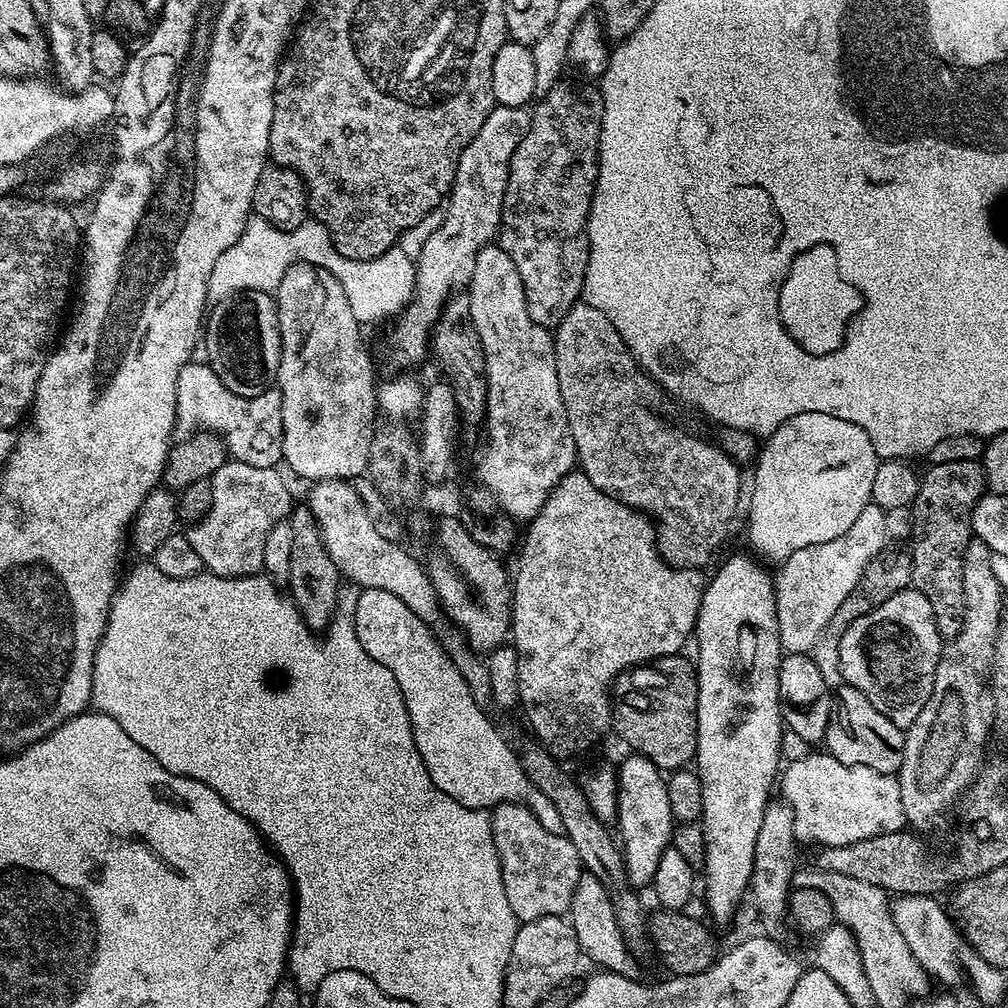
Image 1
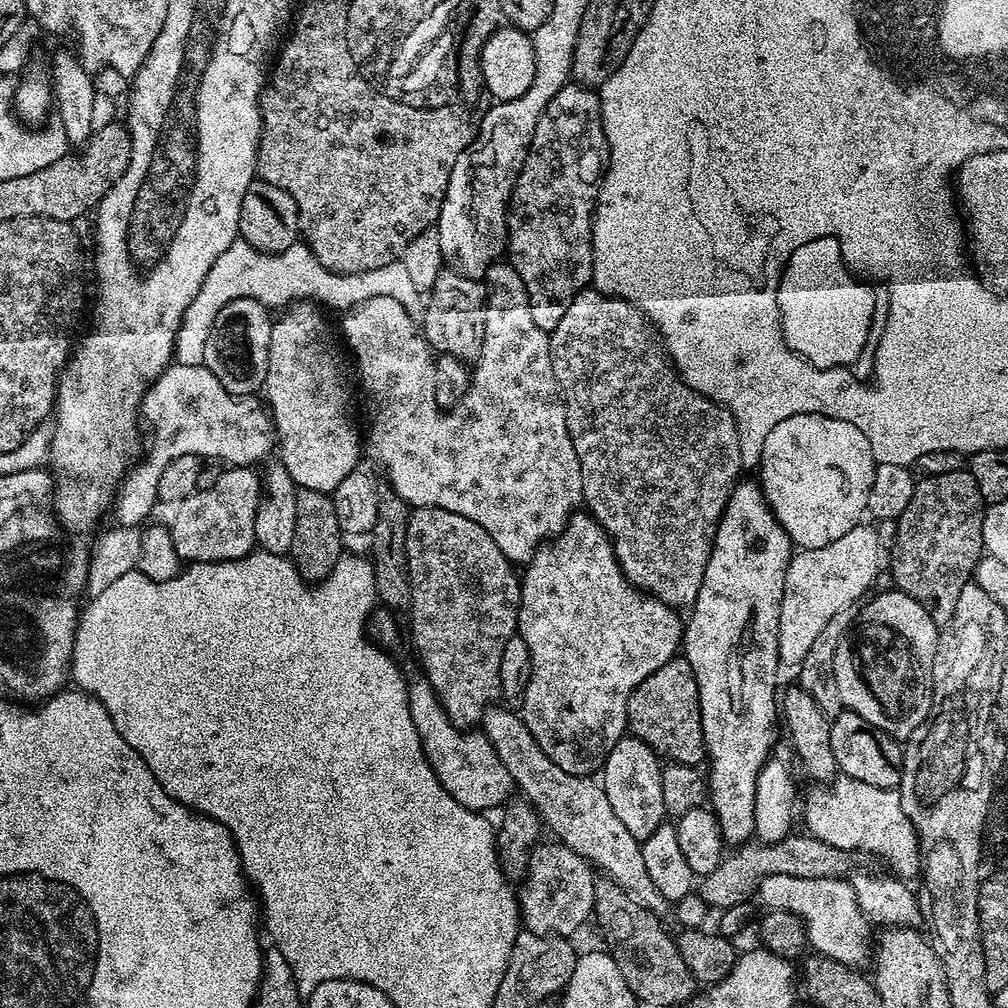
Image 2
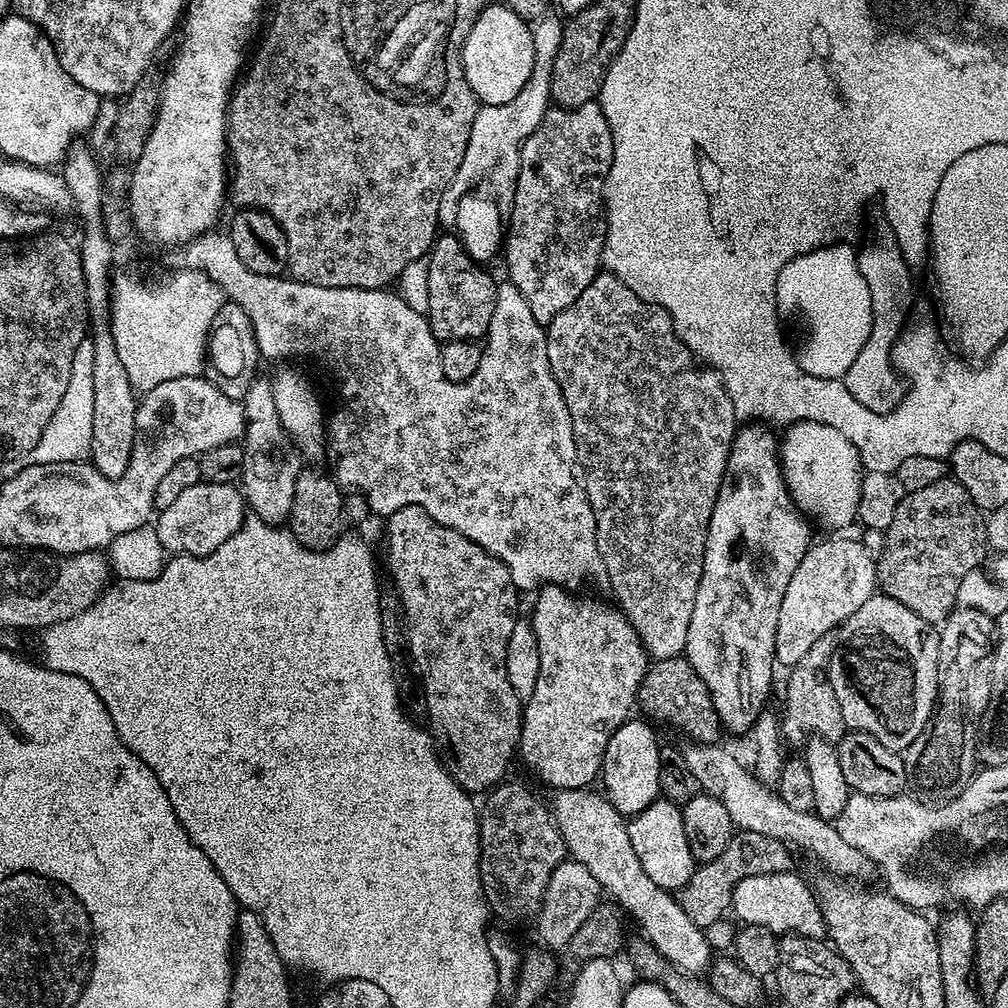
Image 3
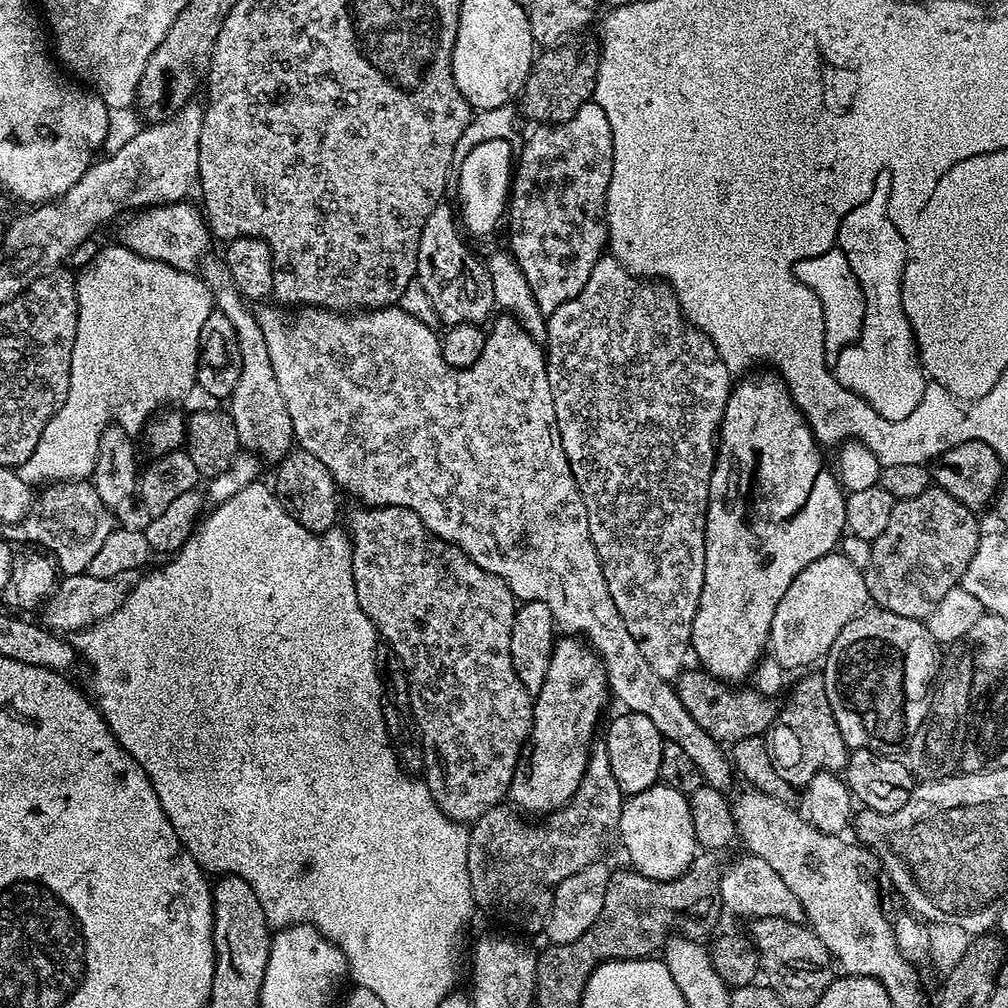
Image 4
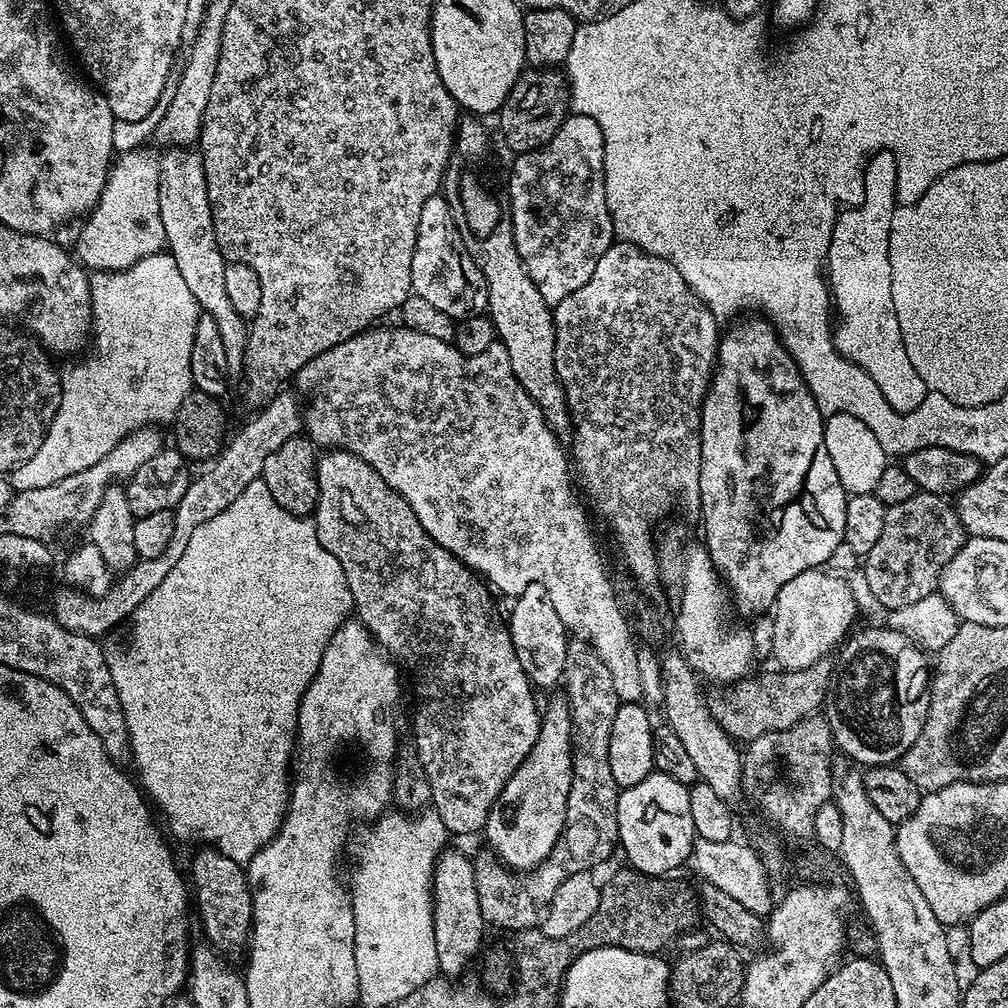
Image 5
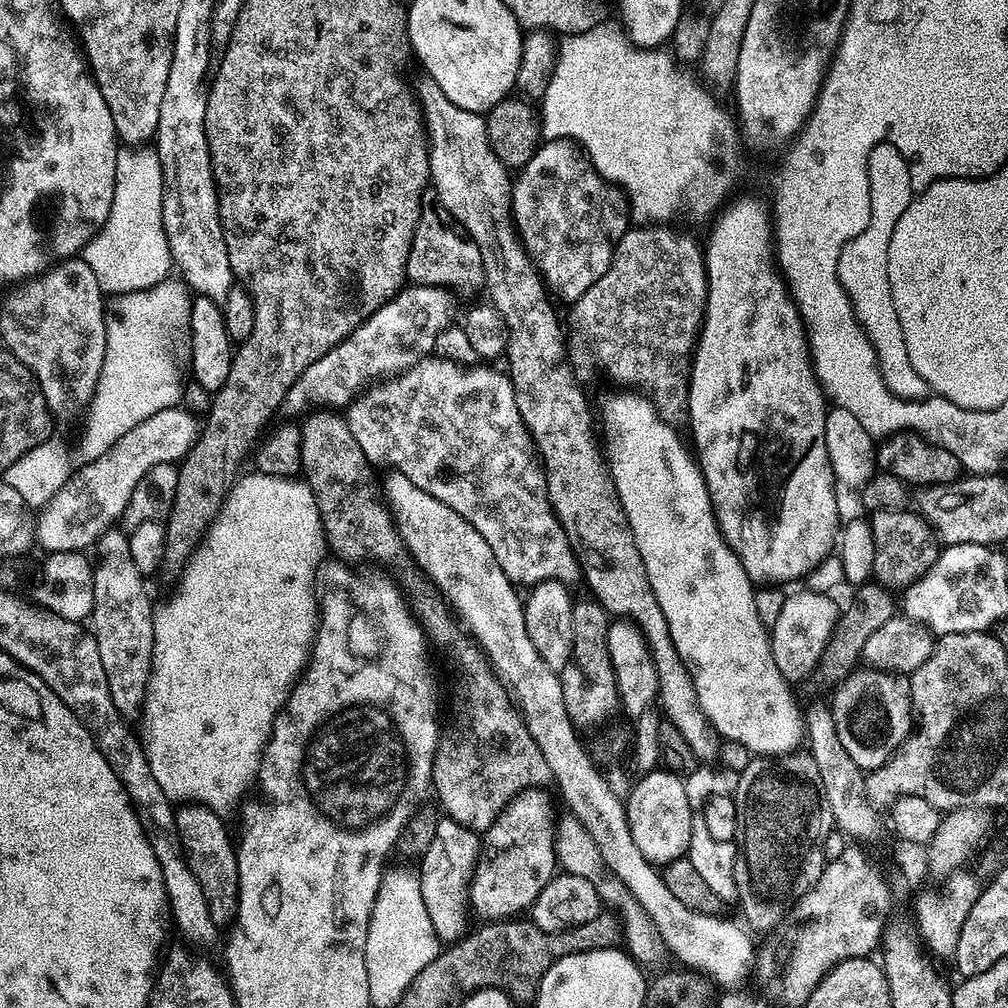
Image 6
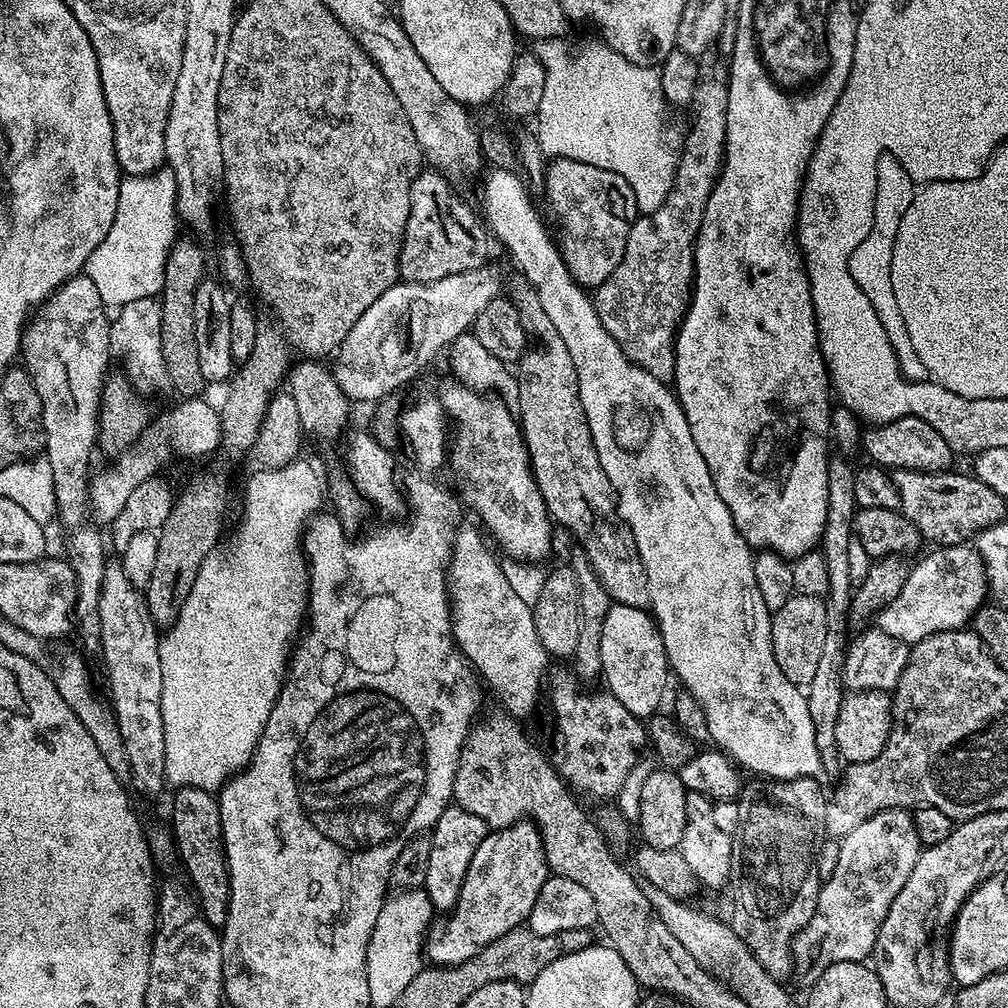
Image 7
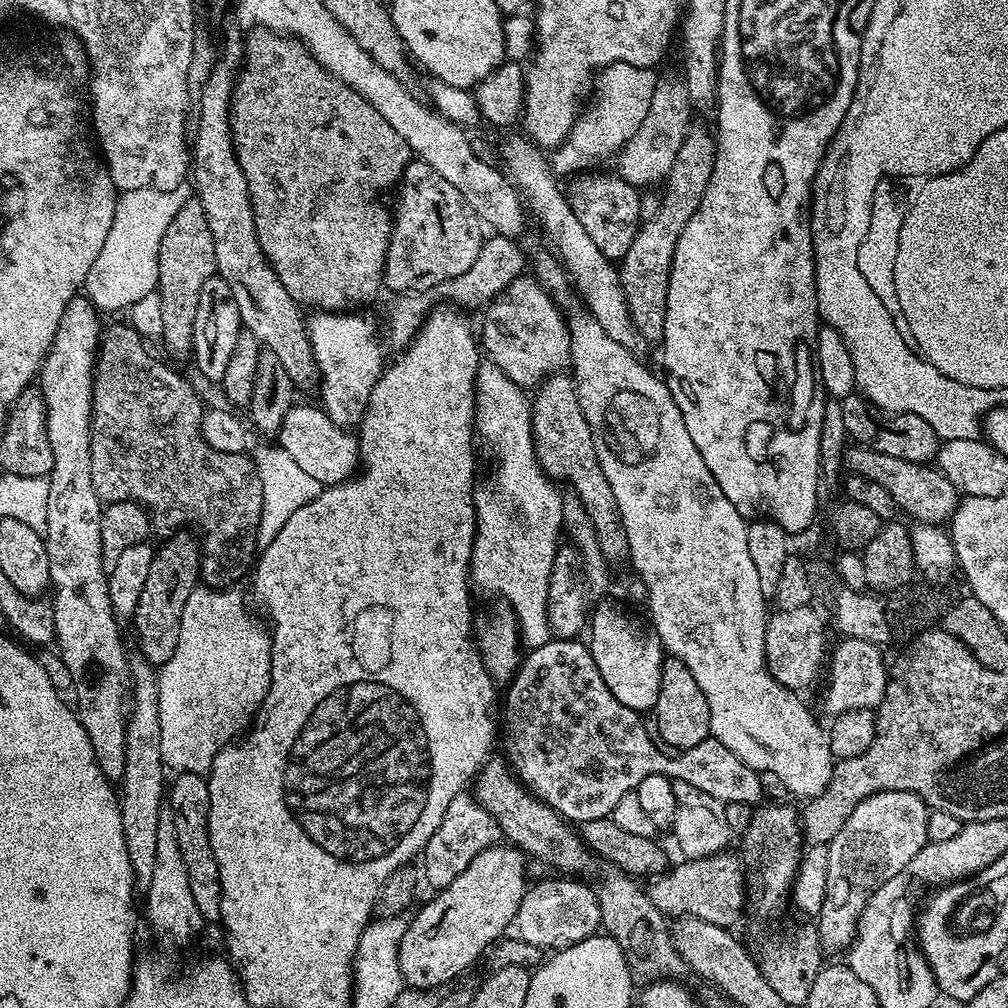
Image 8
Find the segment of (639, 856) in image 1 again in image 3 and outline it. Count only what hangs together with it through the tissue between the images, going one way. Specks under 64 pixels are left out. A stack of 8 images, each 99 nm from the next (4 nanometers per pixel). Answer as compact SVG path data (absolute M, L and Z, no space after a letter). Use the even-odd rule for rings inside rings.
M630 718L618 728L607 744L601 768L601 781L604 780L605 795L615 809L626 818L641 813L647 806L659 799L660 796L660 741L651 723L645 719Z

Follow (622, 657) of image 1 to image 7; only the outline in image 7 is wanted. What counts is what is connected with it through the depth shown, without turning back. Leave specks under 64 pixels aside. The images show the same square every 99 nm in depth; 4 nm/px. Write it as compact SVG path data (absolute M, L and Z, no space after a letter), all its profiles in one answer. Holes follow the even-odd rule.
M523 819L509 828L489 831L488 837L478 846L478 850L474 850L474 858L470 858L470 866L466 870L460 896L456 900L455 908L451 909L449 916L452 917L449 918L448 925L440 932L440 941L427 945L427 959L429 956L432 959L429 961L436 966L461 964L466 958L476 954L480 948L494 942L494 938L502 938L502 934L521 927L527 921L530 910L549 875L550 869L546 862L542 838L535 824Z

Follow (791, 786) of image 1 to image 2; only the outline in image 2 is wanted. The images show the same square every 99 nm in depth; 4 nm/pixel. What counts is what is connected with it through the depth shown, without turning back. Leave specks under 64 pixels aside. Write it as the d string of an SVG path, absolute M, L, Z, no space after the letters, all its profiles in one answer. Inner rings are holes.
M837 775L836 779L827 786L816 786L808 796L808 801L803 801L804 820L808 823L807 831L826 842L830 846L838 846L842 850L853 854L860 852L873 852L881 856L889 864L891 871L897 877L919 877L922 872L922 853L920 851L920 838L917 836L910 818L906 818L906 810L902 810L899 791L890 788L879 788L867 782L860 782L856 778Z

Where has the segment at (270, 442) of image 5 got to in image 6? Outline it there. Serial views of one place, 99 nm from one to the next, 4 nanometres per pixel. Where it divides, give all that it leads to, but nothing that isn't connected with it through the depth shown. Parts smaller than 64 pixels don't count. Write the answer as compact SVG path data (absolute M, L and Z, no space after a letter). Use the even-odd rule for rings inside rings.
M425 284L401 288L393 300L382 305L370 319L361 322L342 343L322 354L314 366L297 378L286 394L283 411L292 415L289 417L300 418L323 408L347 409L361 390L376 377L384 378L403 371L433 355L438 334L450 323L448 296L445 289L428 288Z

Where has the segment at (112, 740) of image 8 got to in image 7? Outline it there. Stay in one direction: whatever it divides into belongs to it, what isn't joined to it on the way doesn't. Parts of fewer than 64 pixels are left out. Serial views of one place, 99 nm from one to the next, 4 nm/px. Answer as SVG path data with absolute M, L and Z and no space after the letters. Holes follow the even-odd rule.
M85 274L71 276L35 309L30 322L24 325L24 337L20 339L23 367L34 382L34 390L38 390L38 398L42 398L42 452L50 462L50 470L54 470L58 520L68 528L76 528L68 536L66 553L67 562L76 575L74 632L76 628L84 643L83 651L94 654L100 652L98 606L106 563L106 540L100 537L99 527L91 528L84 523L90 520L88 467L92 464L92 448L94 452L98 444L100 397L109 375L108 356L112 352L110 316L104 312L108 313L94 282Z

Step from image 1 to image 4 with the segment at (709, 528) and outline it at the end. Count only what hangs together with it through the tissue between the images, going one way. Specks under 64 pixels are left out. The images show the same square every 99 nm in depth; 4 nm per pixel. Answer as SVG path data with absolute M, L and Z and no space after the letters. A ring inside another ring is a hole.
M611 254L600 257L600 261L590 273L590 282L582 286L578 295L570 298L570 302L562 302L562 306L558 306L558 310L554 310L547 317L546 359L550 378L550 394L554 394L554 414L560 427L562 450L566 450L566 458L570 462L570 470L582 494L582 502L586 502L590 538L594 542L594 550L600 559L602 574L610 590L610 598L614 598L614 606L618 606L618 614L622 614L622 622L626 622L626 630L630 630L634 642L638 642L638 650L642 650L654 674L658 674L658 678L663 680L675 681L676 677L685 671L684 659L690 656L694 614L698 610L698 598L702 594L704 563L706 562L706 510L708 509L710 474L714 470L716 461L716 446L722 414L726 410L728 396L734 387L733 373L729 372L726 362L722 362L714 342L710 342L708 335L685 318L684 309L672 293L671 284L636 276Z

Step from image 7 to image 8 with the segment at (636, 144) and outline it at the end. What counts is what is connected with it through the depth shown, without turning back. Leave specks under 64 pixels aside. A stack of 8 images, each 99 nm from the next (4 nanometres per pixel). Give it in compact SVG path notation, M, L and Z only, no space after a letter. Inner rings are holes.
M610 64L607 68L599 73L598 79L594 84L594 96L596 92L596 101L592 104L592 109L581 115L576 123L572 125L568 131L568 139L551 153L551 167L557 173L568 172L571 168L576 168L583 162L584 156L588 160L600 160L603 156L609 158L615 157L627 143L629 137L642 126L642 122L646 118L646 114L650 110L650 98L654 94L658 83L658 76L655 76L652 68L639 68L638 66L630 66L629 64Z

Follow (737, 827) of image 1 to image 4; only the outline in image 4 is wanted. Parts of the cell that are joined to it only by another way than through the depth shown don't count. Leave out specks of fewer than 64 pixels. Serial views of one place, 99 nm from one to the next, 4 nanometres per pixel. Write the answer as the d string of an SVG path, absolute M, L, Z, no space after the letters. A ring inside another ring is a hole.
M764 370L761 376L757 374L749 375L747 378L733 387L732 392L728 396L726 402L726 410L722 414L722 422L720 423L720 430L718 433L718 443L716 446L716 461L714 462L714 470L710 474L710 490L708 491L708 509L706 510L706 562L704 563L704 581L702 582L702 594L698 598L698 610L694 614L694 626L692 627L692 646L691 651L694 656L697 656L699 667L703 671L709 672L716 680L725 681L733 686L739 685L741 682L747 681L749 677L753 675L756 669L756 664L759 663L761 657L765 655L766 649L769 647L768 635L770 634L770 626L774 622L774 610L778 610L778 602L782 602L782 594L786 594L786 590L790 590L790 582L794 582L794 578L798 578L798 574L802 570L806 570L806 566L810 566L810 562L818 562L818 558L828 555L829 552L833 551L839 545L842 537L845 535L847 522L846 518L846 492L842 487L840 480L838 479L837 473L827 468L824 465L824 456L820 453L821 445L818 443L817 433L812 431L812 425L808 423L808 420L800 412L800 407L793 402L791 394L788 392L788 387L784 385L783 380L780 379L779 375L773 374L771 371Z

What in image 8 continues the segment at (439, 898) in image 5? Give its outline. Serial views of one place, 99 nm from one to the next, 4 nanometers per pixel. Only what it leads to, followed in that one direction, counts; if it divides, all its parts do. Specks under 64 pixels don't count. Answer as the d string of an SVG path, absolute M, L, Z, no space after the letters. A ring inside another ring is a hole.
M475 795L456 796L454 802L450 802L450 806L446 808L442 826L434 830L430 842L426 842L424 847L423 879L432 887L432 890L448 888L450 882L454 882L454 878L458 878L458 874L462 874L462 870L466 870L466 866L470 866L470 862L478 858L478 854L482 854L482 850L491 848L501 839L501 836L498 822L476 801Z

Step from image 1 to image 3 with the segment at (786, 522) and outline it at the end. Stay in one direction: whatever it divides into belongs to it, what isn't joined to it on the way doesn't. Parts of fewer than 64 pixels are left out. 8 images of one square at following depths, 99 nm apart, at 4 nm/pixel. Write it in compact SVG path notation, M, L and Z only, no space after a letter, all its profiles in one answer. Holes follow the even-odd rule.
M804 420L791 424L785 429L785 436L780 440L780 465L788 492L795 501L797 508L811 514L828 528L844 528L857 521L861 484L864 467L857 448L848 438L843 437L838 430L829 424L814 423Z

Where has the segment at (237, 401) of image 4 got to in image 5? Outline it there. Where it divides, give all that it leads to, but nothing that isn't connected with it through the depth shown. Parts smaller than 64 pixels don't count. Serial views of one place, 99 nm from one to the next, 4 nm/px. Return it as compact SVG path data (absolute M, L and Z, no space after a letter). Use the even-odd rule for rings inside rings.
M196 150L169 152L172 152L169 156L162 156L159 159L160 189L158 190L166 246L178 263L178 270L181 271L190 294L199 302L201 311L218 323L229 375L238 376L243 373L250 328L247 321L243 320L235 310L227 295L225 266L228 262L224 259L217 235L214 234L214 218L210 210L202 158Z

